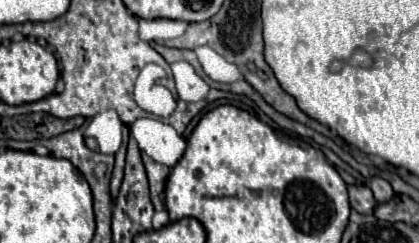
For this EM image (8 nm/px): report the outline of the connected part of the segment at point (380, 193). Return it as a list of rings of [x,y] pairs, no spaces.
[[[374,177],[374,179],[370,181],[370,187],[372,187],[374,197],[376,197],[378,203],[386,203],[386,201],[390,201],[390,199],[394,197],[394,191],[392,191],[390,183],[384,181],[384,179],[380,179],[380,177]]]

